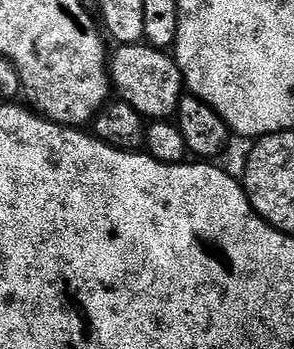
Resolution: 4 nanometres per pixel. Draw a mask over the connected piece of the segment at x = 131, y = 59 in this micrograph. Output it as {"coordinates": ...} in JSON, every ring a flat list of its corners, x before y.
{"coordinates":[[120,44,115,49,110,54,110,77,119,101,130,104,130,108,138,111,145,120,171,119,186,93,184,77,175,57,149,44]]}

